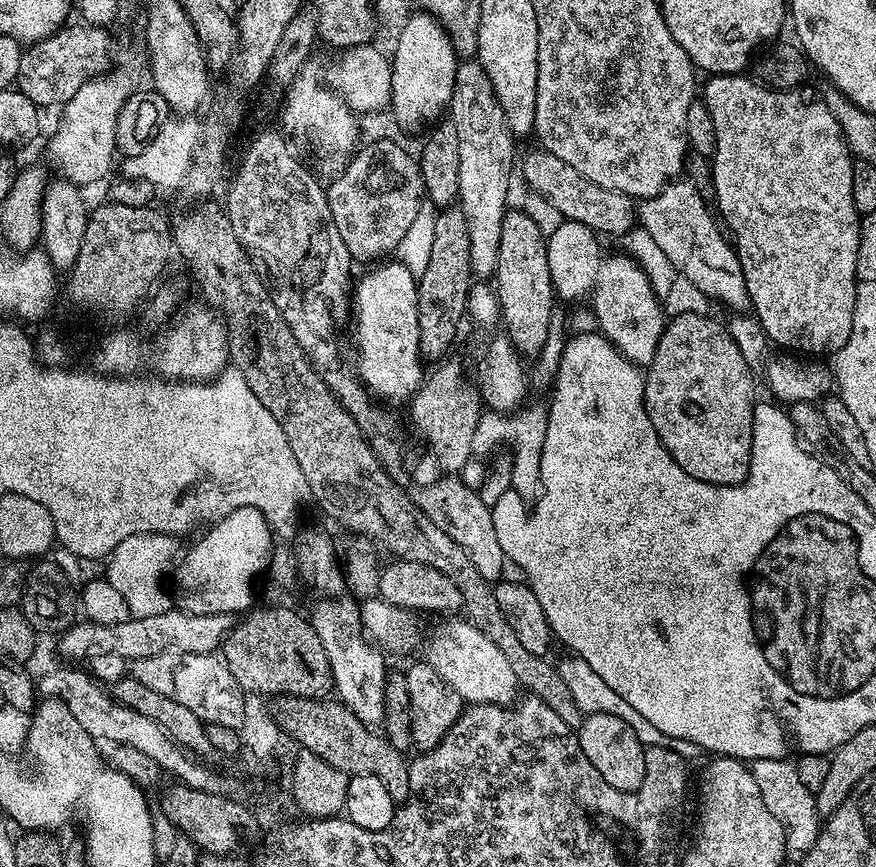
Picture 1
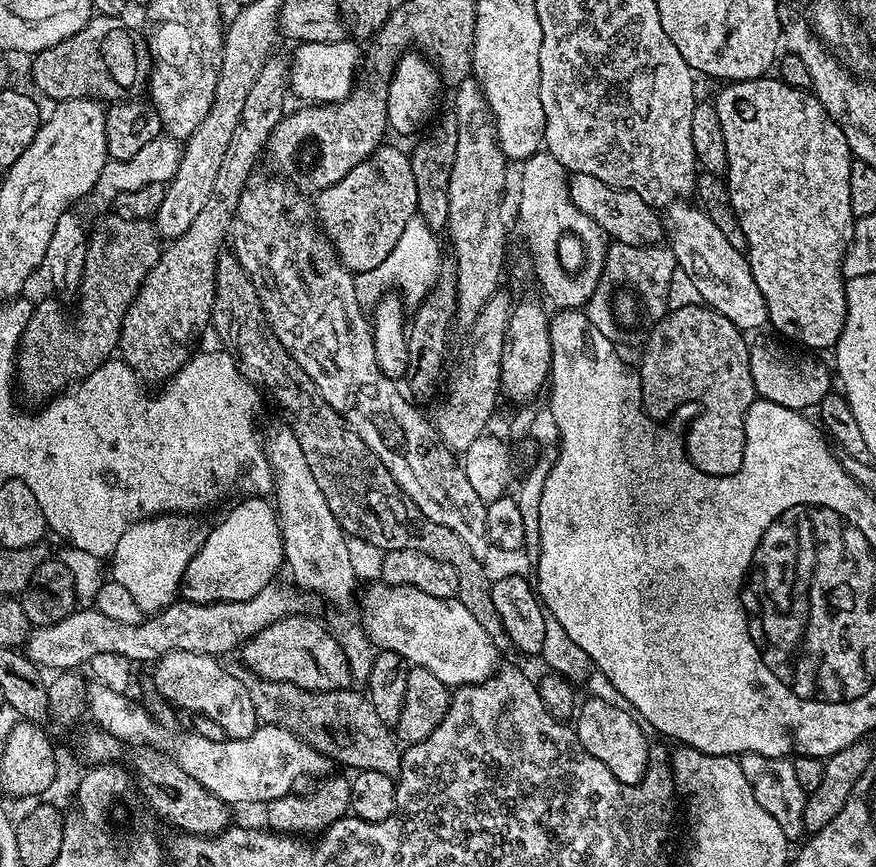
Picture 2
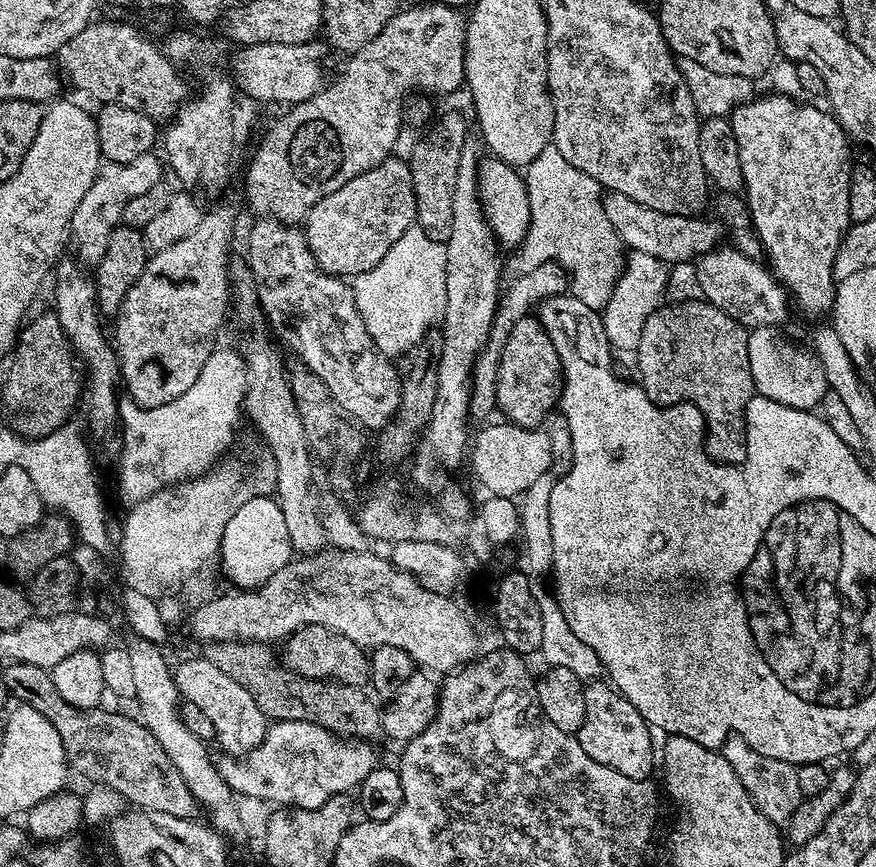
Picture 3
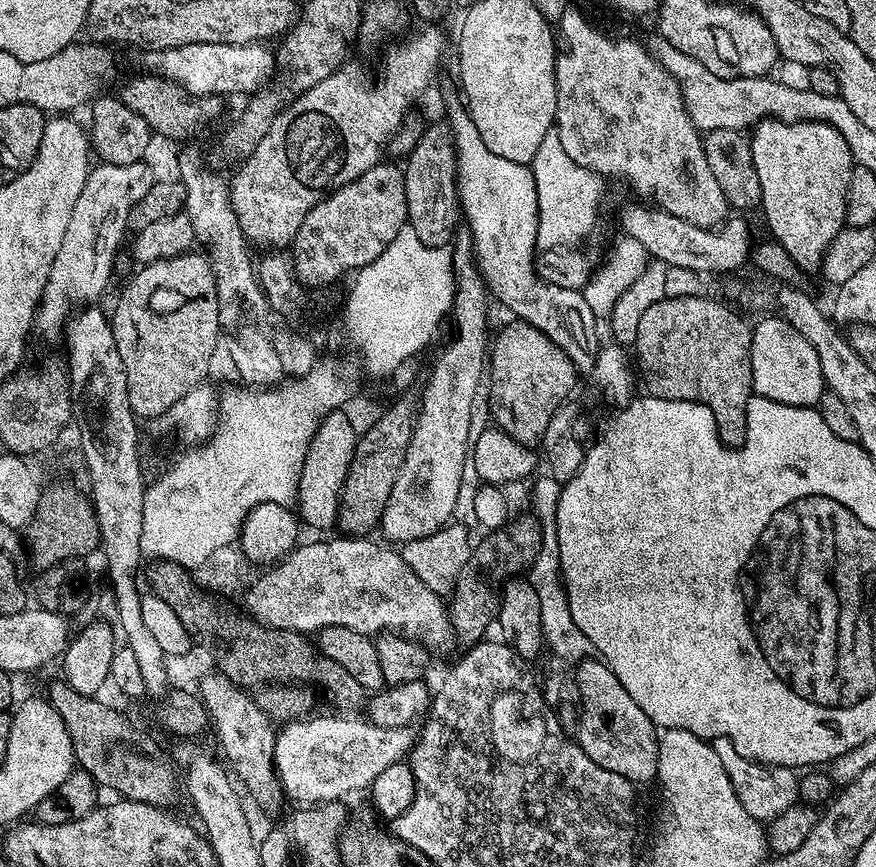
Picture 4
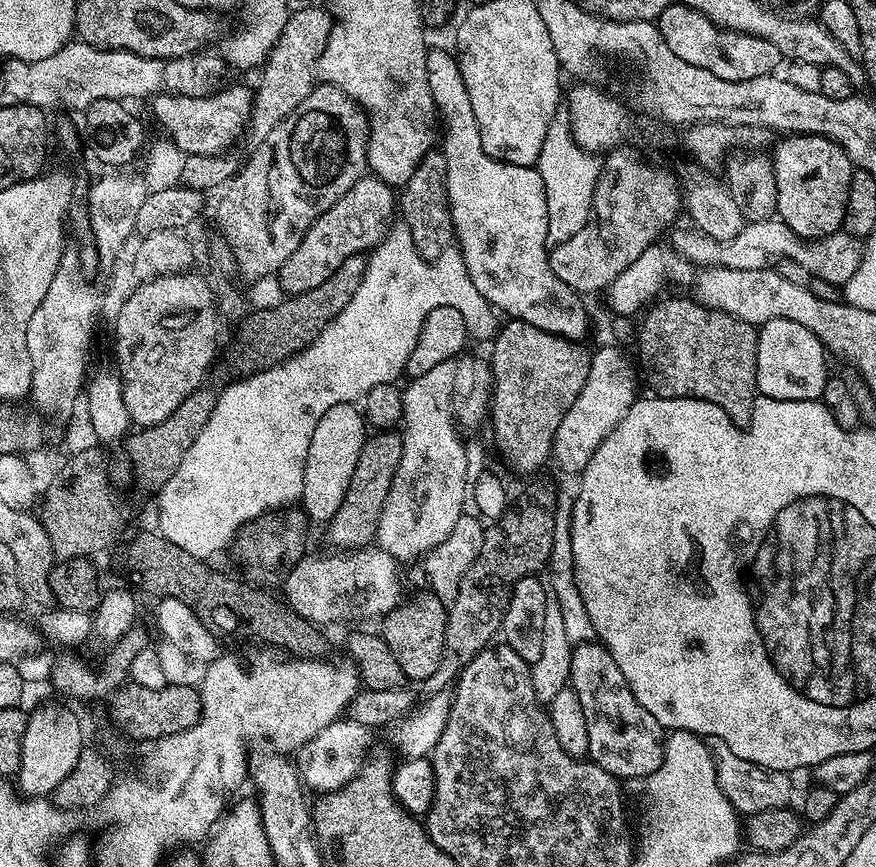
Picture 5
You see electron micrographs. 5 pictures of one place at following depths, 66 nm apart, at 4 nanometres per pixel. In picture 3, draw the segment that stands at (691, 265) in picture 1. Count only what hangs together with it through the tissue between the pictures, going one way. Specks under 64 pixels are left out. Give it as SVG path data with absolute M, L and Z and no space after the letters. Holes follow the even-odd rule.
M721 246L713 252L707 252L706 255L699 257L695 261L698 282L702 286L703 299L709 304L718 306L730 318L734 318L743 324L745 328L751 330L754 328L767 328L775 325L776 320L784 320L788 316L788 304L790 308L790 296L783 284L772 275L771 271L761 261L746 258L736 248L731 246Z

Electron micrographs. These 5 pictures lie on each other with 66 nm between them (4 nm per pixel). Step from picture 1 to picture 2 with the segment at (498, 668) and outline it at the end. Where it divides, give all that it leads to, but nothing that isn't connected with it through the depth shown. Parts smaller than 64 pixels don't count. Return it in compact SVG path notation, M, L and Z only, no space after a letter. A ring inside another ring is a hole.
M375 582L364 592L362 627L377 649L397 652L409 665L425 668L444 684L481 684L498 667L497 641L482 630L474 614L462 606L459 598L434 598L417 588Z

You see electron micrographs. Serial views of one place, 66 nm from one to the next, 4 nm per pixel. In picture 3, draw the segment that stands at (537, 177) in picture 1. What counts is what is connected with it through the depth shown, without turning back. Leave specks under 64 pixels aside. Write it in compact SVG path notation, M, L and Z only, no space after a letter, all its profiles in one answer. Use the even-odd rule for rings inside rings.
M608 192L603 201L606 218L610 218L610 226L614 226L616 233L621 236L625 249L653 255L669 266L684 261L692 262L707 252L713 252L721 247L726 236L724 225L715 218L700 220L704 218L650 210L650 206L642 206L642 202L634 202L634 198L617 192Z

